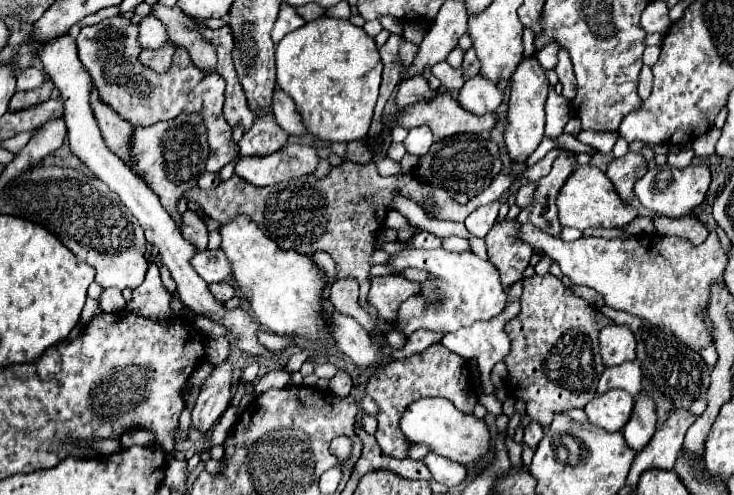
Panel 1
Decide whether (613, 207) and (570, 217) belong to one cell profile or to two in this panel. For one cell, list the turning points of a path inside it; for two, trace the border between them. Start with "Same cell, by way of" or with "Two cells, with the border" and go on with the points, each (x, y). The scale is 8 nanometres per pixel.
Same cell, by way of (591, 212)

